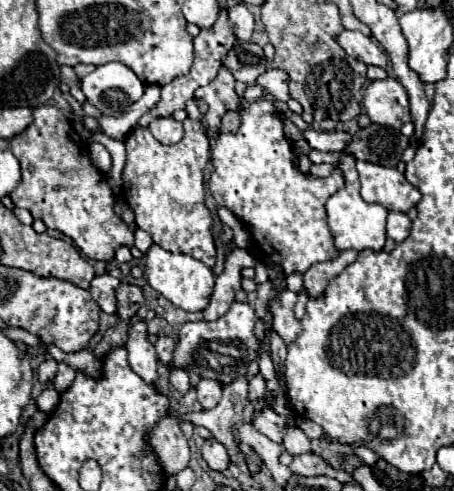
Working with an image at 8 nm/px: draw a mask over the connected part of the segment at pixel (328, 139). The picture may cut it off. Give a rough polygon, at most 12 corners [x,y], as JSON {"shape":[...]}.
{"shape":[[304,130],[310,148],[342,152],[352,134],[344,130],[316,132]]}

